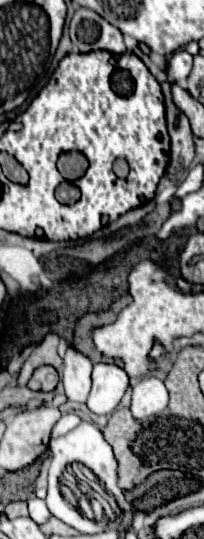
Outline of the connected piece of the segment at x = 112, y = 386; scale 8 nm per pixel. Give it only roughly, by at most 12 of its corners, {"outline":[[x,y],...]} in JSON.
{"outline":[[108,363],[92,369],[88,409],[108,415],[128,387],[124,369]]}

